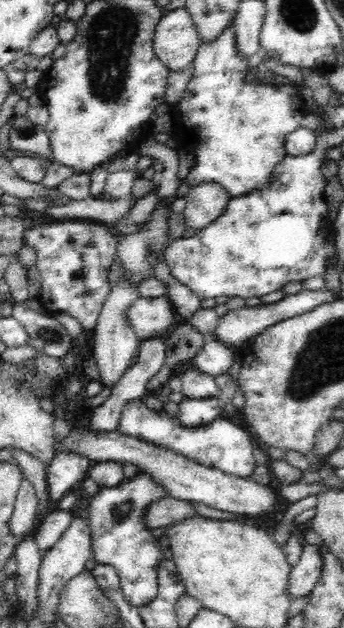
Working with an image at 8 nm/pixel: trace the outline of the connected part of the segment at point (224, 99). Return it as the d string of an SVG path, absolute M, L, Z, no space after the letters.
M234 20L214 41L201 43L198 47L191 64L195 69L193 78L175 105L182 146L196 153L196 164L186 177L188 186L216 182L228 190L232 198L264 189L270 183L274 169L287 157L285 142L288 135L301 127L300 121L308 114L305 101L298 95L295 84L265 85L246 82L248 57L238 53Z

